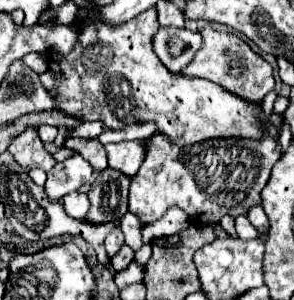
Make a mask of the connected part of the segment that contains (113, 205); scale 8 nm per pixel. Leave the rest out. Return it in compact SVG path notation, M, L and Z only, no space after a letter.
M112 167L100 171L88 191L92 207L86 221L108 223L122 217L128 211L128 189L130 177L124 177L124 173L118 173Z

